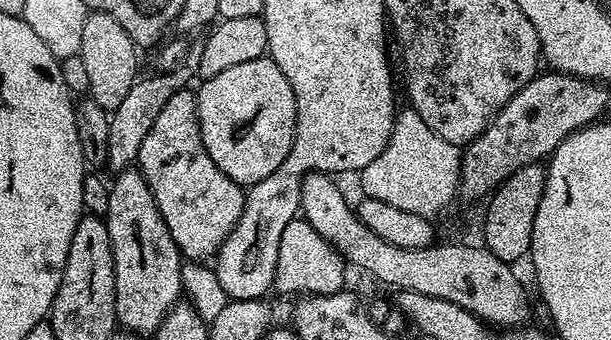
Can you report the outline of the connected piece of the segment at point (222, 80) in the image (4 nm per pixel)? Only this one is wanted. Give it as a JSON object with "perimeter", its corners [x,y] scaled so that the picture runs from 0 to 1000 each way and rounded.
{"perimeter":[[[434,165],[373,197],[373,209],[339,226],[329,247],[321,262],[324,359],[347,479],[398,550],[439,526],[471,468],[484,385],[484,291],[465,209]]]}

